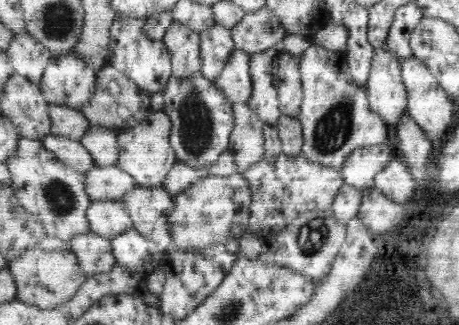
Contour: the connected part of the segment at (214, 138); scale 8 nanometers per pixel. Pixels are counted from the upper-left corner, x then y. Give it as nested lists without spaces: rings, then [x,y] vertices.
[[[201,71],[191,78],[171,76],[163,90],[163,102],[163,110],[171,117],[169,140],[177,162],[183,161],[195,169],[207,169],[220,154],[229,151],[234,126],[232,103]]]

